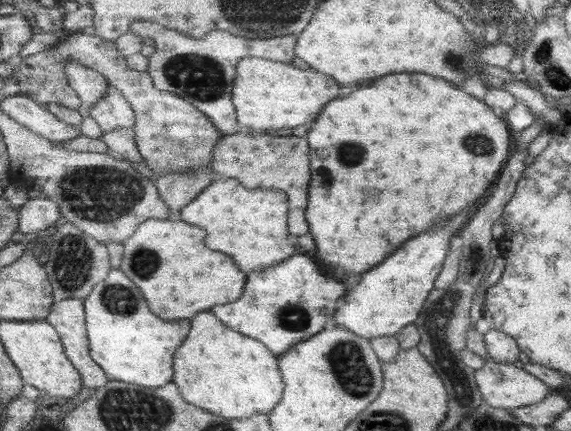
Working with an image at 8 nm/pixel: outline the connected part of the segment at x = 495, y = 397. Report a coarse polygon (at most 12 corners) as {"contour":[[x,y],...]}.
{"contour":[[492,358],[475,378],[492,407],[546,399],[530,372]]}

